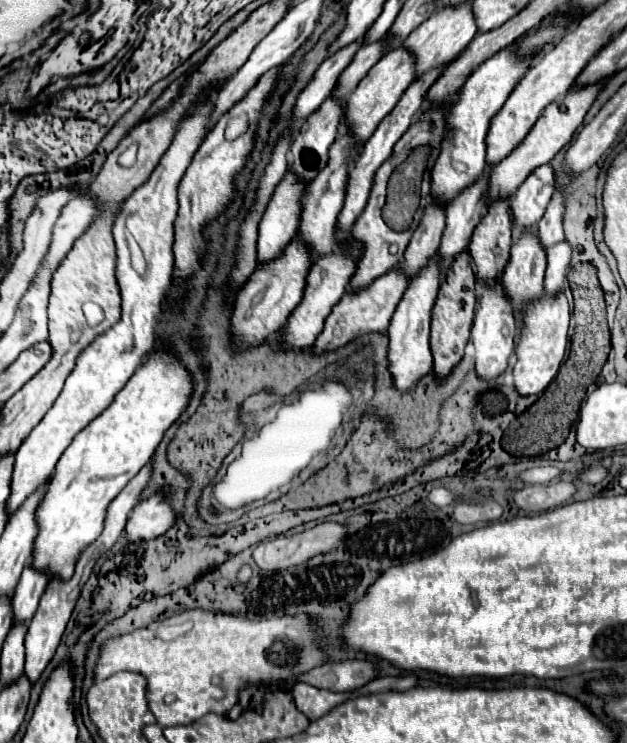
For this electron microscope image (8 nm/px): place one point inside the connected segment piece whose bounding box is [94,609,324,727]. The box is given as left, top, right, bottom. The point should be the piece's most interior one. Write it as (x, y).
(201, 671)

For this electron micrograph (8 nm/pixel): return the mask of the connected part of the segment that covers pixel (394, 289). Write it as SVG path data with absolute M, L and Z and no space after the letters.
M392 269L386 275L378 277L370 287L356 291L356 293L354 291L344 293L340 303L334 305L332 313L328 315L322 335L314 343L314 355L324 355L328 351L336 351L340 347L346 347L354 339L368 335L368 333L386 333L390 319L392 319L392 313L396 311L396 305L400 303L406 287L408 287L406 275L398 269Z

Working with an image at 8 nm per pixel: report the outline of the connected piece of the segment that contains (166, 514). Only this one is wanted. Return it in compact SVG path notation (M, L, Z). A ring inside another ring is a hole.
M156 493L146 501L140 501L128 517L126 535L130 541L150 541L166 533L174 523L174 511L164 493Z

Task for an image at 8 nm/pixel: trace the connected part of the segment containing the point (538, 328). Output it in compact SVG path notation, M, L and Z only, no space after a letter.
M560 293L558 297L544 297L536 303L530 303L524 309L526 315L520 319L522 337L516 347L516 365L514 365L514 381L520 395L542 395L546 387L558 375L560 365L566 359L568 347L568 325L570 325L570 309L566 297Z

